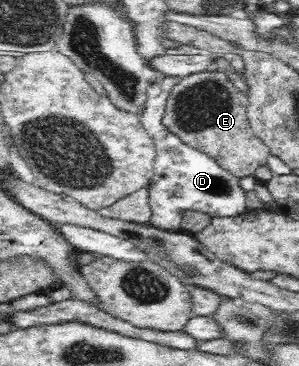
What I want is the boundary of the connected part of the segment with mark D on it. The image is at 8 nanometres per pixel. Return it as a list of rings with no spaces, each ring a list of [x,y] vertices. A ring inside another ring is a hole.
[[[166,75],[152,81],[148,87],[144,111],[140,115],[141,124],[152,138],[156,151],[154,178],[147,188],[149,207],[151,208],[151,219],[148,223],[153,227],[171,231],[182,229],[183,212],[199,211],[212,218],[222,218],[235,217],[248,210],[247,197],[244,189],[240,188],[238,177],[224,170],[212,157],[185,145],[176,134],[172,134],[167,127],[164,127],[163,115],[167,106],[167,99],[172,88],[180,81],[178,78],[179,76]]]

